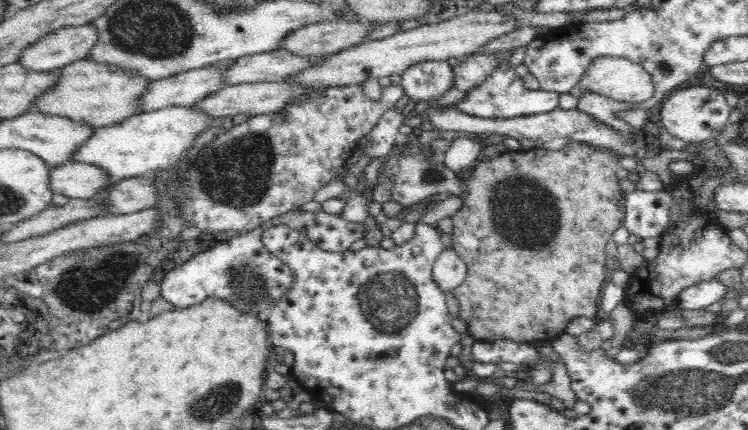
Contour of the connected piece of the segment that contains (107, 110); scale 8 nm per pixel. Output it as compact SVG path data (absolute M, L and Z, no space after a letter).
M92 59L78 60L72 62L68 66L62 66L55 70L60 75L58 84L54 84L52 88L48 88L40 98L34 100L34 106L29 112L42 114L60 115L70 118L73 122L82 122L91 128L106 127L118 125L120 122L126 121L126 118L140 114L140 98L148 92L148 84L153 80L148 77L142 77L138 73L132 73L124 67L118 65L108 65L108 63L100 63Z

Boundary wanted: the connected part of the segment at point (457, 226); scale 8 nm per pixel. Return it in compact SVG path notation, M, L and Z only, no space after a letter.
M569 143L561 150L545 150L533 148L526 151L512 151L503 153L498 159L482 159L469 170L466 190L468 195L463 198L464 204L451 217L453 220L452 238L453 249L457 251L461 260L468 264L468 278L462 286L458 286L453 293L458 301L459 317L467 324L467 332L476 341L514 340L514 342L553 342L556 336L564 334L568 322L576 316L586 316L596 322L602 283L606 278L607 256L604 247L610 240L612 233L623 226L625 212L618 207L622 190L617 171L621 167L621 159L610 152L599 150L598 147L588 146L586 143Z

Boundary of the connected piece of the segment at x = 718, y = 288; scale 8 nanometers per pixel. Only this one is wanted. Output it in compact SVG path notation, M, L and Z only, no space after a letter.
M716 279L702 282L682 290L678 296L677 306L686 310L705 309L714 302L720 302L720 298L724 298L728 289Z

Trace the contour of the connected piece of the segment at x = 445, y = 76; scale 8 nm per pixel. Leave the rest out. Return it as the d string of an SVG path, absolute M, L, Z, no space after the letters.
M430 60L406 68L401 85L416 102L434 102L454 88L454 69L448 61Z

